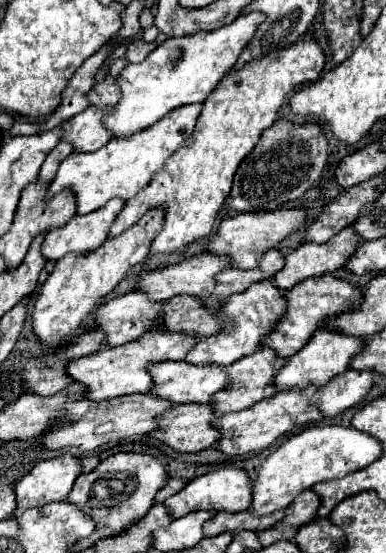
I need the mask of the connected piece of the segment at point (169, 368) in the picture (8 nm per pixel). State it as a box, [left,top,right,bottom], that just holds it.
[149,362,227,404]

